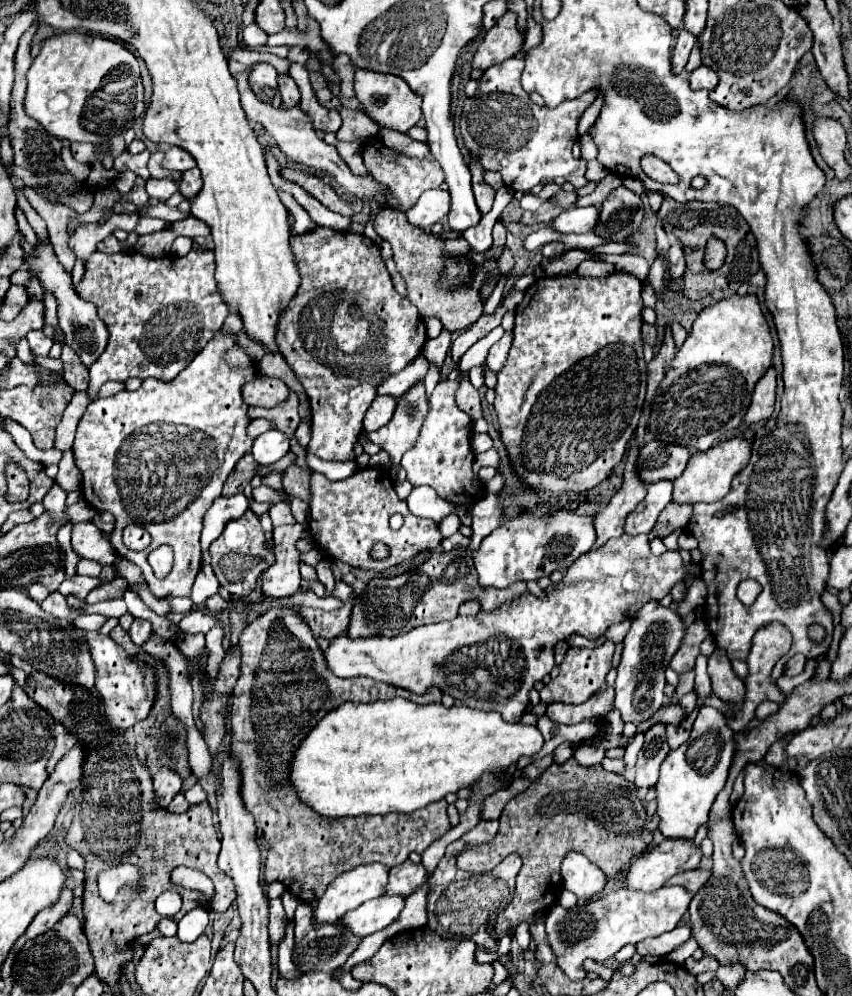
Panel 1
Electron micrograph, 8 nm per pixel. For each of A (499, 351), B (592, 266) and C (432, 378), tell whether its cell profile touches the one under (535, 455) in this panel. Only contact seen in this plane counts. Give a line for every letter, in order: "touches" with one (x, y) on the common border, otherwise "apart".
A: touches (508, 353)
B: touches (594, 276)
C: apart

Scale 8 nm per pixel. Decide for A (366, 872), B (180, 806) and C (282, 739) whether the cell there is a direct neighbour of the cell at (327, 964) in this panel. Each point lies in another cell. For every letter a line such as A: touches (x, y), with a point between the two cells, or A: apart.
A: touches (321, 923)
B: apart
C: touches (306, 903)

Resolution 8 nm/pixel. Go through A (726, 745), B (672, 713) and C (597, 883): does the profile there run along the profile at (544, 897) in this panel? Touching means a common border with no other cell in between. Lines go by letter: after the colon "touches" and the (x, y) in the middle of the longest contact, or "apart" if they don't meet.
A: touches (657, 821)
B: apart
C: touches (588, 860)

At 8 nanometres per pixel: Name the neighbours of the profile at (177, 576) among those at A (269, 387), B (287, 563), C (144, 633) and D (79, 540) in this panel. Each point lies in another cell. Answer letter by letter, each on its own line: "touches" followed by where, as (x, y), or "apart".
A: touches (242, 389)
B: apart
C: apart
D: touches (113, 548)

